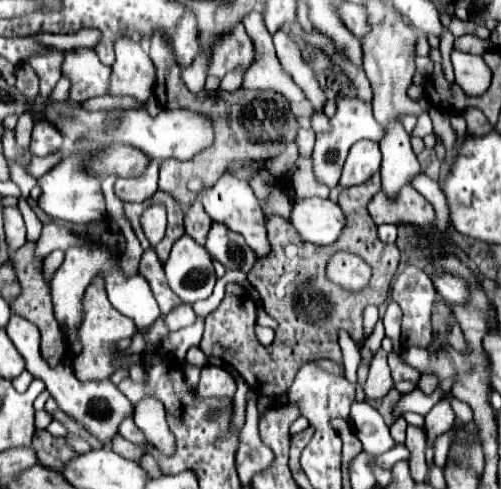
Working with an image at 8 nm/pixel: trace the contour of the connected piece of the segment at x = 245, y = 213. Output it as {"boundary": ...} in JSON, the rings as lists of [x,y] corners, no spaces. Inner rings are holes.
{"boundary":[[[223,173],[219,177],[219,181],[215,183],[215,187],[211,187],[211,189],[203,189],[199,179],[191,179],[189,189],[199,191],[201,193],[199,199],[203,201],[203,207],[209,213],[209,217],[215,219],[215,221],[221,221],[229,229],[235,229],[237,233],[241,233],[245,237],[247,245],[255,251],[257,257],[263,259],[263,257],[267,257],[271,253],[271,245],[267,241],[267,229],[265,229],[265,215],[263,215],[263,211],[259,207],[259,201],[255,199],[255,193],[249,187],[249,183],[239,181],[239,179],[231,177],[229,173]]]}

